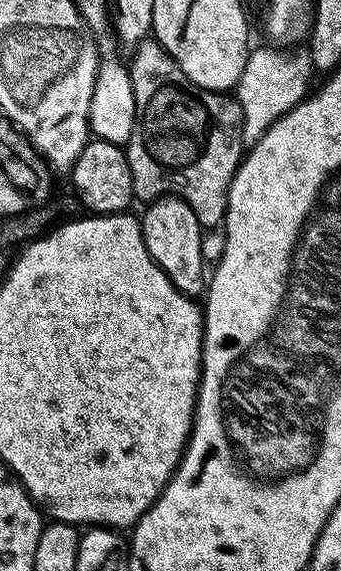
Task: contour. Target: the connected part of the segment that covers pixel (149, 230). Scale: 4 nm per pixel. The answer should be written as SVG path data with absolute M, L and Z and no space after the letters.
M168 197L158 199L144 211L147 212L141 215L141 226L145 249L149 253L149 257L153 257L155 264L166 273L169 281L173 281L173 285L182 295L202 296L209 286L205 275L203 279L205 229L197 221L195 210L185 201Z

